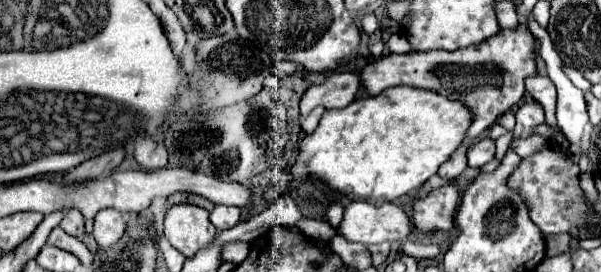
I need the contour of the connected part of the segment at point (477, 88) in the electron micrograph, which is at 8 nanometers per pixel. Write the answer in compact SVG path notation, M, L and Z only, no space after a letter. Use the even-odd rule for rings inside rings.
M518 25L518 29L502 29L498 35L488 39L488 43L478 47L468 47L460 51L426 51L426 53L406 53L406 55L388 55L382 57L362 71L362 85L368 95L378 95L386 87L410 85L424 87L430 91L440 91L442 95L452 95L452 99L464 99L468 107L472 107L476 119L468 129L468 135L482 135L490 129L496 119L514 107L524 95L524 79L530 75L538 75L534 49L532 49L532 33Z

